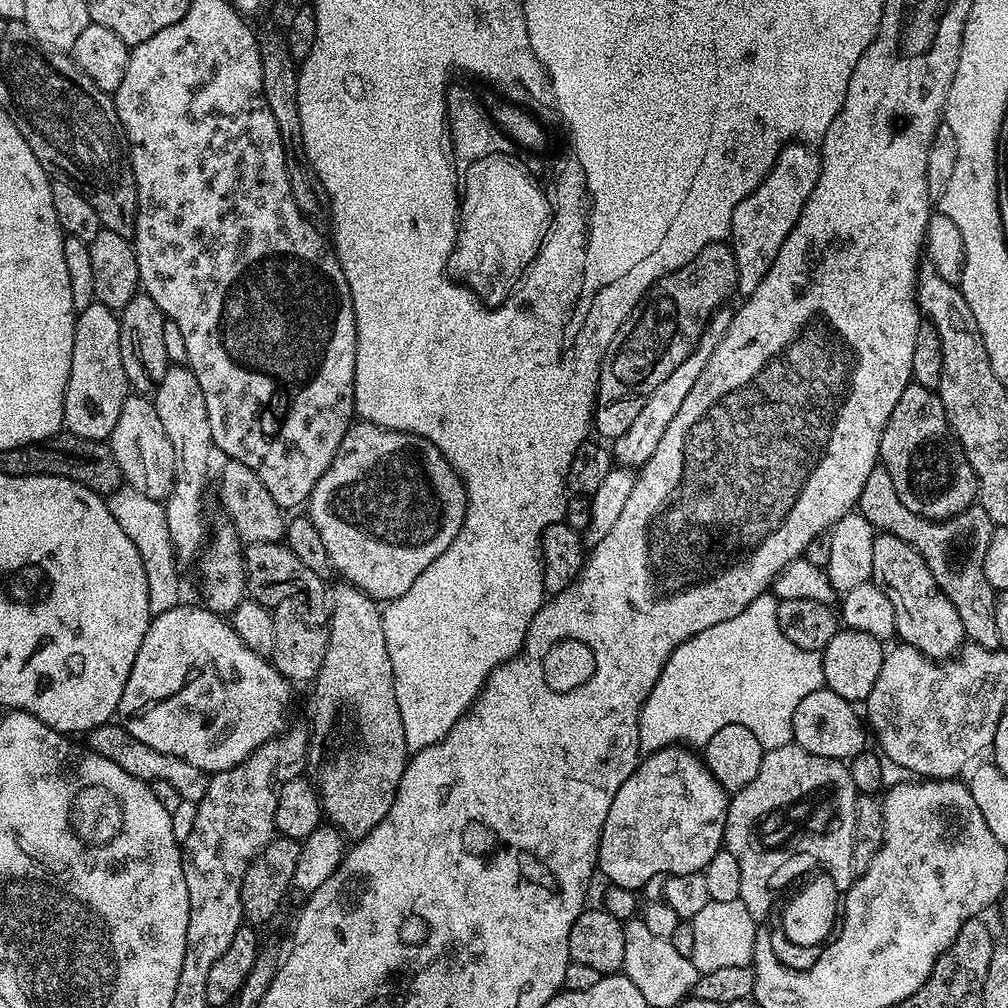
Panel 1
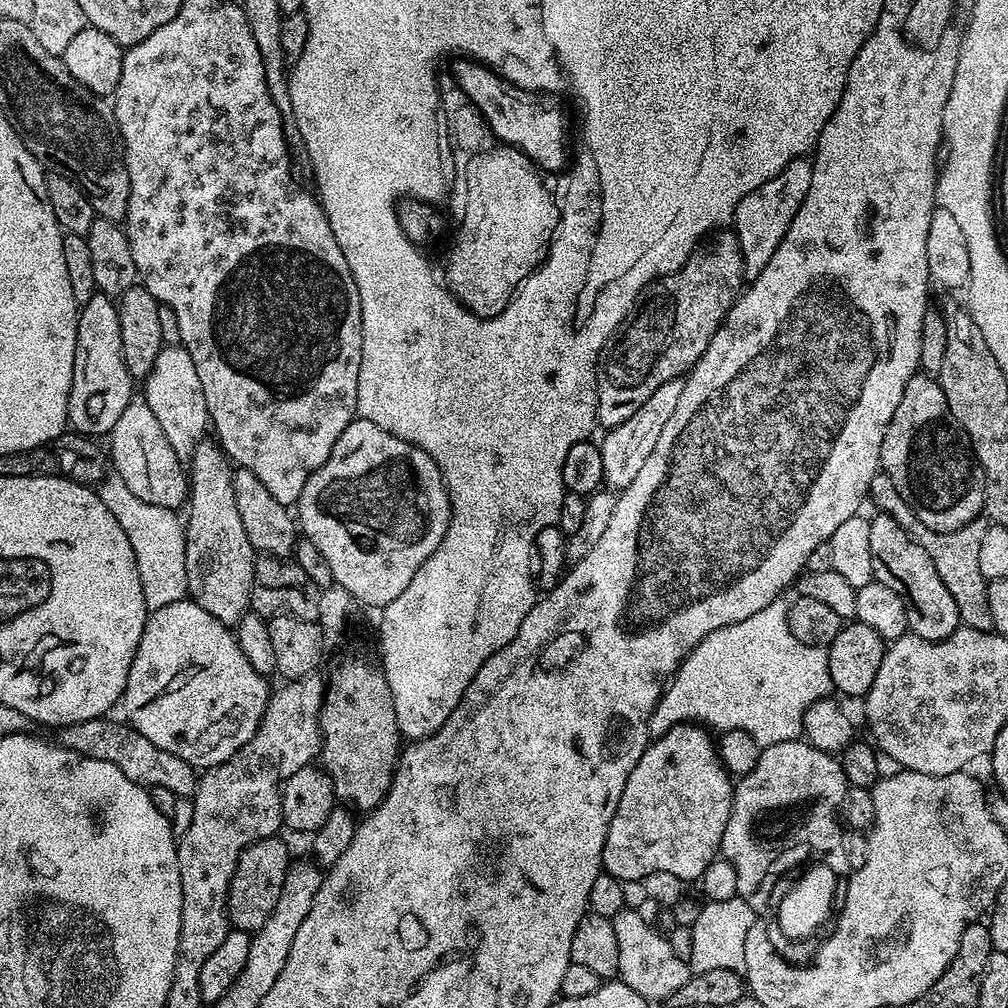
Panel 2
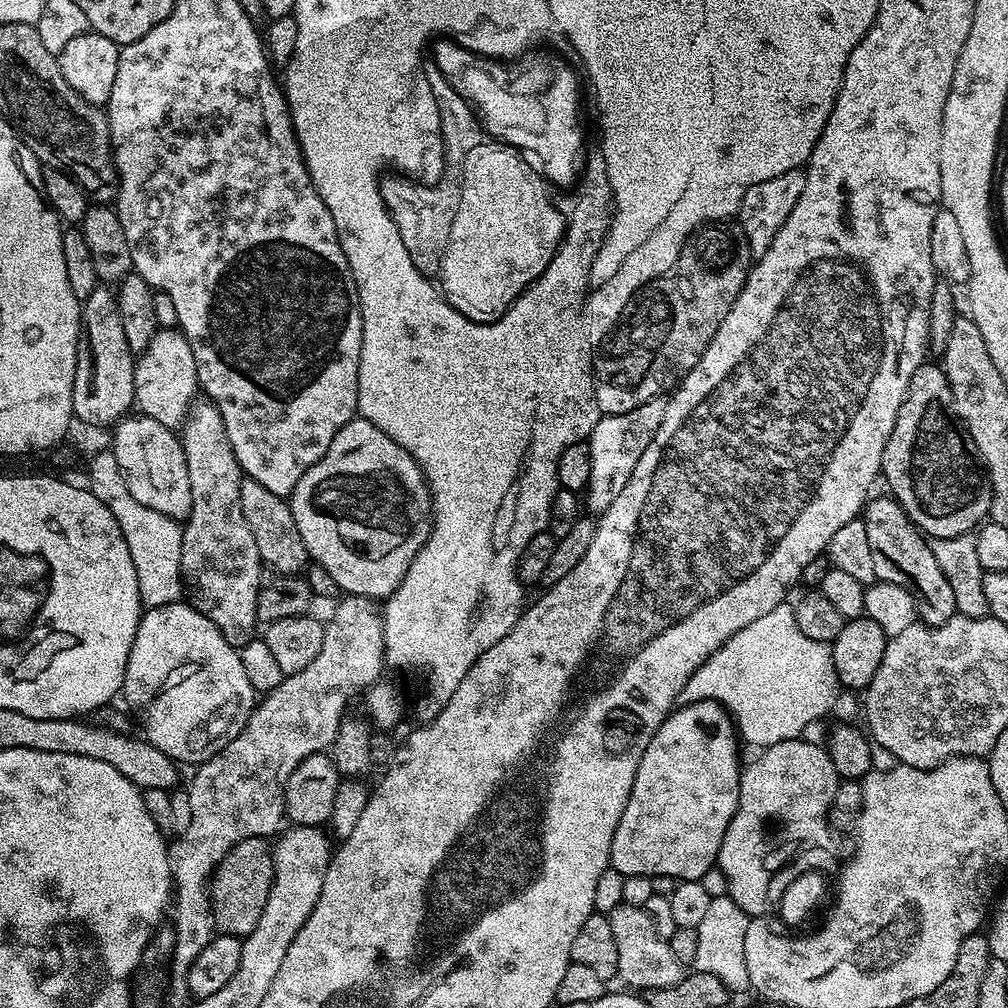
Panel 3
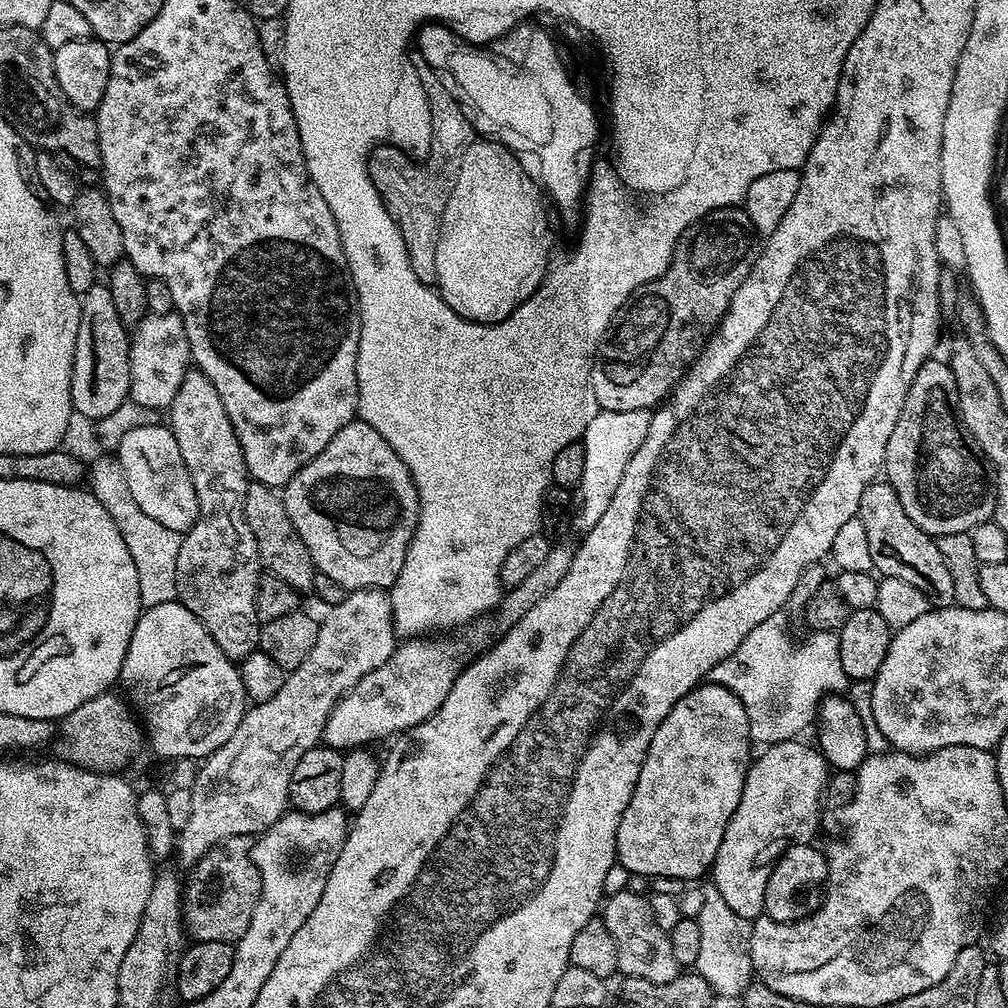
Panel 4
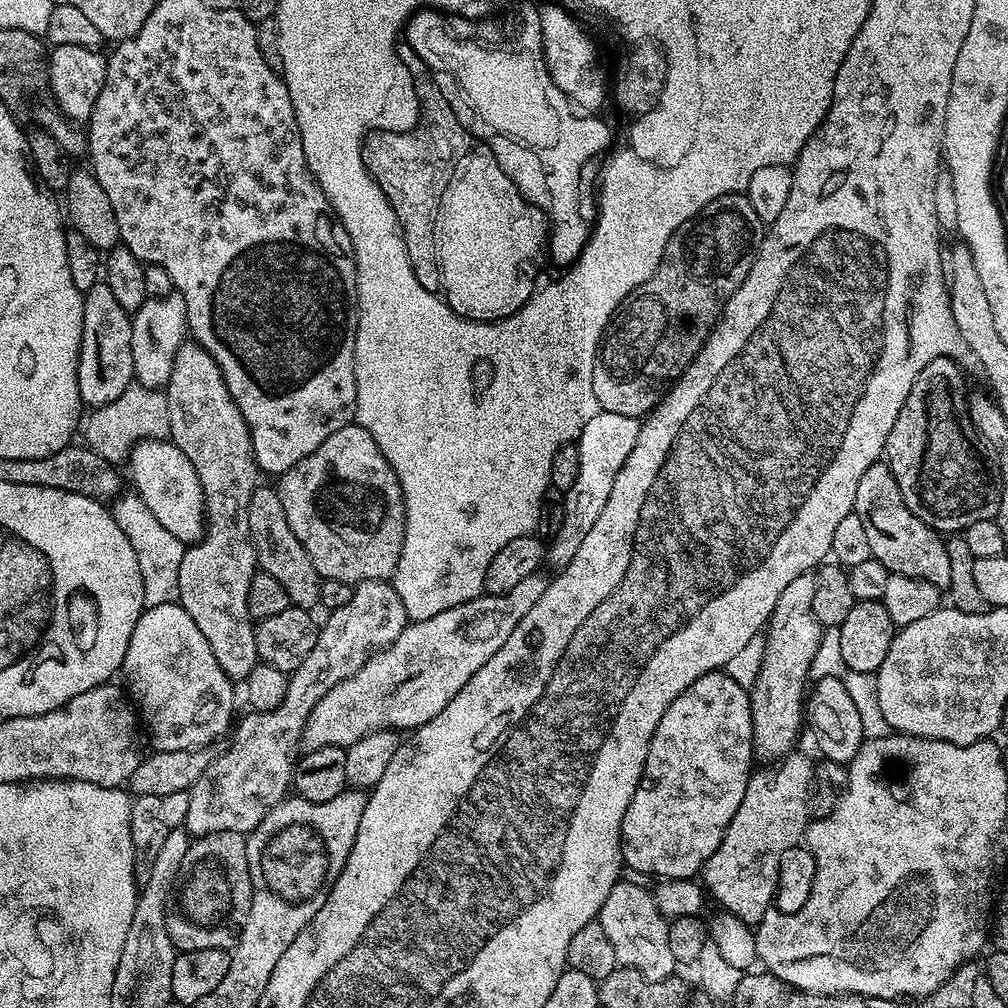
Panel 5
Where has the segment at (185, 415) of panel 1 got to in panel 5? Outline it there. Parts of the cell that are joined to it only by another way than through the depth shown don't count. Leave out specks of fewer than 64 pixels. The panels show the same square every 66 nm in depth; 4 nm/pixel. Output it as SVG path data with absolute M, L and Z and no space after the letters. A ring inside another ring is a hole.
M179 294L145 299L132 316L130 354L134 354L135 383L144 388L163 389L170 378L170 370L174 370L174 358L188 335L188 311Z

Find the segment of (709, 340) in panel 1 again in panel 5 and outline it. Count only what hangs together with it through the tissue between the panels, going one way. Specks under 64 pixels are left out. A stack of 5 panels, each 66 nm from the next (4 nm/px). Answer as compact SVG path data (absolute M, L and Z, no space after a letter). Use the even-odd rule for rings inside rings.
M600 411L586 422L586 430L582 430L578 441L580 461L578 462L578 479L574 486L564 494L566 515L562 517L562 526L558 534L551 537L546 544L547 567L562 570L578 554L586 534L594 522L598 522L598 514L602 514L602 506L606 506L606 498L610 498L610 490L614 486L614 478L618 478L618 470L630 458L630 450L634 450L634 442L638 442L641 421L626 414L610 414Z

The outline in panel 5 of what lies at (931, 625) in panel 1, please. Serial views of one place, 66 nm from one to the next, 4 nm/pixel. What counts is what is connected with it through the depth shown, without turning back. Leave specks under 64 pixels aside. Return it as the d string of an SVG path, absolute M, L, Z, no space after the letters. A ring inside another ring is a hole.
M878 462L858 478L858 490L856 491L855 512L858 518L862 518L862 527L866 530L866 538L870 542L872 558L882 564L889 573L897 572L903 576L922 578L930 582L935 588L946 590L950 586L950 554L945 537L936 532L922 518L918 518L906 506L902 498L902 490L898 490L898 482L894 482L894 474L889 470L887 463Z

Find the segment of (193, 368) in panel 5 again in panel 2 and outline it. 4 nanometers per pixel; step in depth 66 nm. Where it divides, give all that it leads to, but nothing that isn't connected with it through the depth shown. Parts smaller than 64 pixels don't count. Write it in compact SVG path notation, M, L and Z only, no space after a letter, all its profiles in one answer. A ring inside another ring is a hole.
M205 438L194 450L190 461L190 483L186 501L186 582L188 596L206 614L214 614L218 622L229 626L239 625L240 620L249 615L254 586L254 566L258 559L255 546L246 538L246 530L242 526L242 517L238 514L238 505L234 498L234 465L215 439Z

